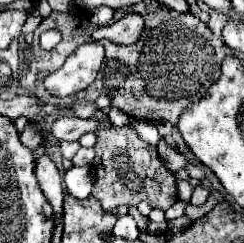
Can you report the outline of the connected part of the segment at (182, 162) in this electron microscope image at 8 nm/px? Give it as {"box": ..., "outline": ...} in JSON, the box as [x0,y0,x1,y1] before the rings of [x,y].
{"box":[158,141,188,173],"outline":[[[160,141],[160,143],[158,143],[158,155],[160,155],[162,163],[166,165],[166,169],[170,169],[172,173],[176,173],[176,171],[184,169],[184,167],[186,167],[186,163],[188,163],[188,159],[186,159],[186,157],[182,157],[182,153],[178,153],[176,149],[168,147],[164,141]]]}

